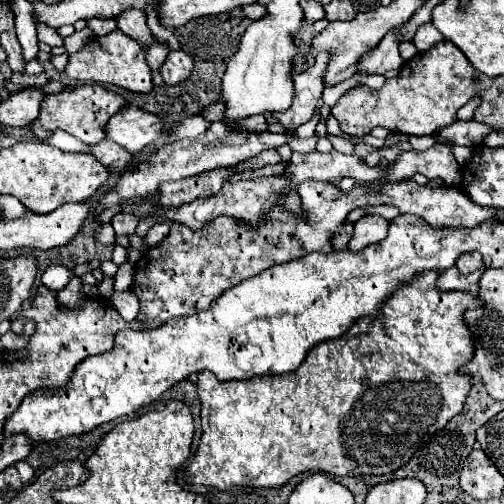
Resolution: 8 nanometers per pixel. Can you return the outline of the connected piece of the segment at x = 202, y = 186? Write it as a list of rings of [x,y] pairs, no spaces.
[[[212,169],[212,171],[206,171],[204,175],[194,175],[188,179],[180,179],[176,183],[164,183],[164,187],[160,189],[160,193],[162,193],[160,205],[166,205],[166,207],[182,205],[182,203],[190,203],[190,199],[214,195],[216,191],[220,191],[220,187],[228,175],[230,175],[230,171]]]

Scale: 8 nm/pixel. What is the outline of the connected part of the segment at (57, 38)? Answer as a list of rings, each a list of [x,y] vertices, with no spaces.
[[[38,23],[38,41],[46,43],[50,47],[56,47],[56,45],[64,43],[64,37],[58,33],[58,29],[48,27],[46,23]]]

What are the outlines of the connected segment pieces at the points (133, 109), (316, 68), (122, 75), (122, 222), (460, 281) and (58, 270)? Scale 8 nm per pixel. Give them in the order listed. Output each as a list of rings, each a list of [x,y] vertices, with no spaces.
[[[128,105],[108,123],[108,139],[136,155],[144,145],[154,143],[164,133],[164,127],[164,117],[148,113],[142,107]]]
[[[326,51],[318,53],[314,65],[308,71],[294,77],[296,99],[292,101],[292,107],[288,111],[276,115],[276,119],[286,129],[298,129],[300,125],[304,125],[306,121],[312,119],[316,105],[322,99],[322,91],[326,87],[324,71],[328,67],[328,59],[330,59],[330,55]]]
[[[120,29],[104,37],[94,37],[80,51],[72,53],[66,75],[78,83],[110,83],[134,93],[150,93],[154,87],[152,71],[146,61],[146,49],[132,37],[124,35]]]
[[[118,213],[112,217],[112,227],[116,231],[116,235],[132,235],[136,231],[136,225],[138,225],[138,217],[134,215],[124,215],[124,213]]]
[[[450,267],[450,269],[446,269],[446,271],[440,273],[438,287],[440,289],[450,289],[450,291],[458,291],[458,289],[460,291],[470,291],[470,285],[476,285],[478,283],[478,279],[484,273],[484,269],[486,267],[480,267],[474,273],[470,273],[470,275],[464,277],[464,275],[460,275],[460,271],[456,267]]]
[[[50,265],[42,275],[42,285],[50,291],[60,291],[68,285],[68,269],[62,265]]]

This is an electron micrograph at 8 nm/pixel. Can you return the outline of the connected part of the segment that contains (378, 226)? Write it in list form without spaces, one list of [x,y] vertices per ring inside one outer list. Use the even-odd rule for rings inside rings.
[[[364,215],[354,223],[354,235],[348,243],[348,251],[360,253],[364,247],[380,243],[386,237],[388,221],[380,215]]]

